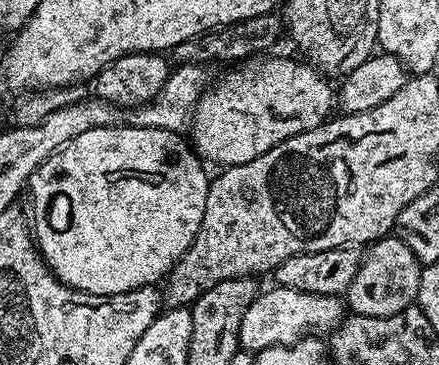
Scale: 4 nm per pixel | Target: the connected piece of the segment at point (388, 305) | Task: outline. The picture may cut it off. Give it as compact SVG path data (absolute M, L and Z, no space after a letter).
M388 234L376 240L362 253L363 261L357 278L348 286L345 304L356 316L392 316L412 307L419 299L423 268L419 259L401 242L398 236Z

